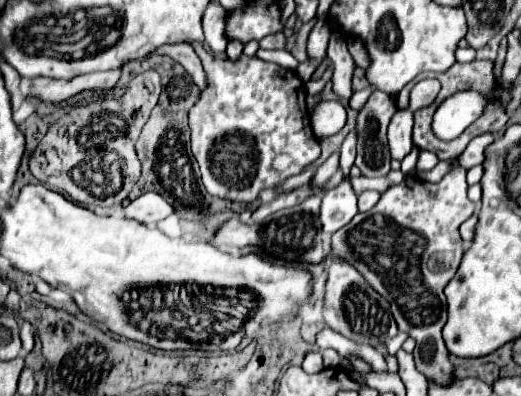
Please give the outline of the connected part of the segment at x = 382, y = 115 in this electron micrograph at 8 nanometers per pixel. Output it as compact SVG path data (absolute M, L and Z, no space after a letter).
M373 91L367 105L357 115L359 143L357 143L357 167L365 177L385 177L391 171L391 159L387 157L387 125L397 111L391 95Z

